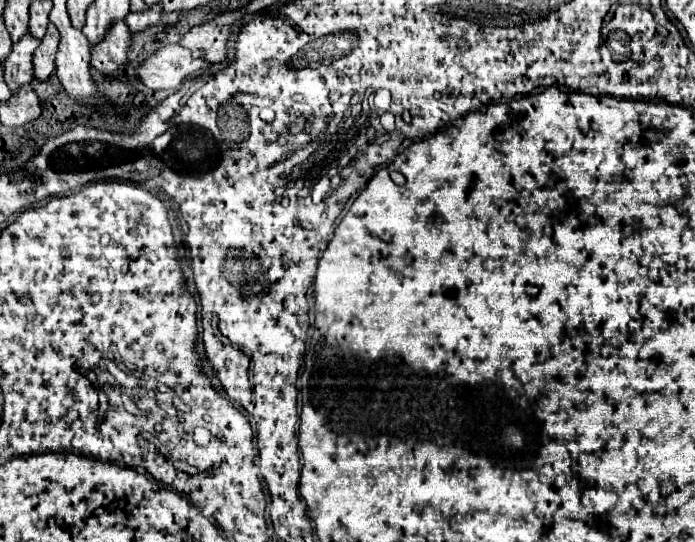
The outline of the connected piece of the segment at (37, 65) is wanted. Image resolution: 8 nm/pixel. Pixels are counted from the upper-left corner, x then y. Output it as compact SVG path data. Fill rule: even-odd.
M48 24L48 32L42 38L38 50L34 52L34 76L38 80L48 80L50 74L54 72L56 68L54 56L58 52L58 44L60 44L60 34L54 24Z

